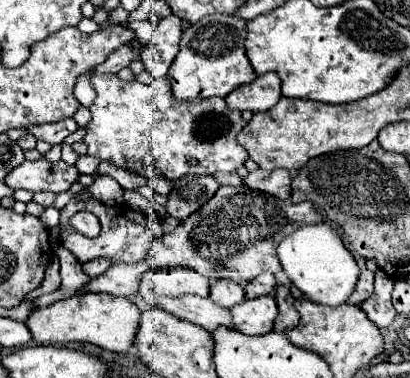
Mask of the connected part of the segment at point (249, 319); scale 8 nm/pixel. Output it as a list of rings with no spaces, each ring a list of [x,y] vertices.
[[[273,297],[245,299],[229,311],[233,317],[233,329],[245,335],[265,335],[273,331],[273,321],[279,313]]]

